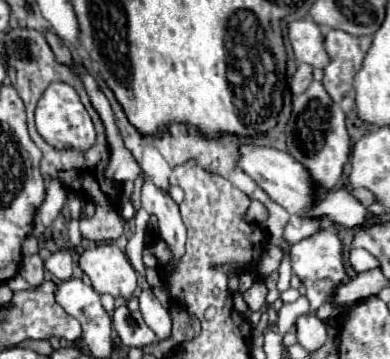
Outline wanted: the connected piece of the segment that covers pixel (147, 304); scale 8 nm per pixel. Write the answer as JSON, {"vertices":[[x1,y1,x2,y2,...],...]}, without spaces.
{"vertices":[[142,290,142,294,140,294,140,312,142,312,146,324,156,332,158,340,164,340,164,338,170,336,170,328,172,328,170,314,156,300,152,290]]}

